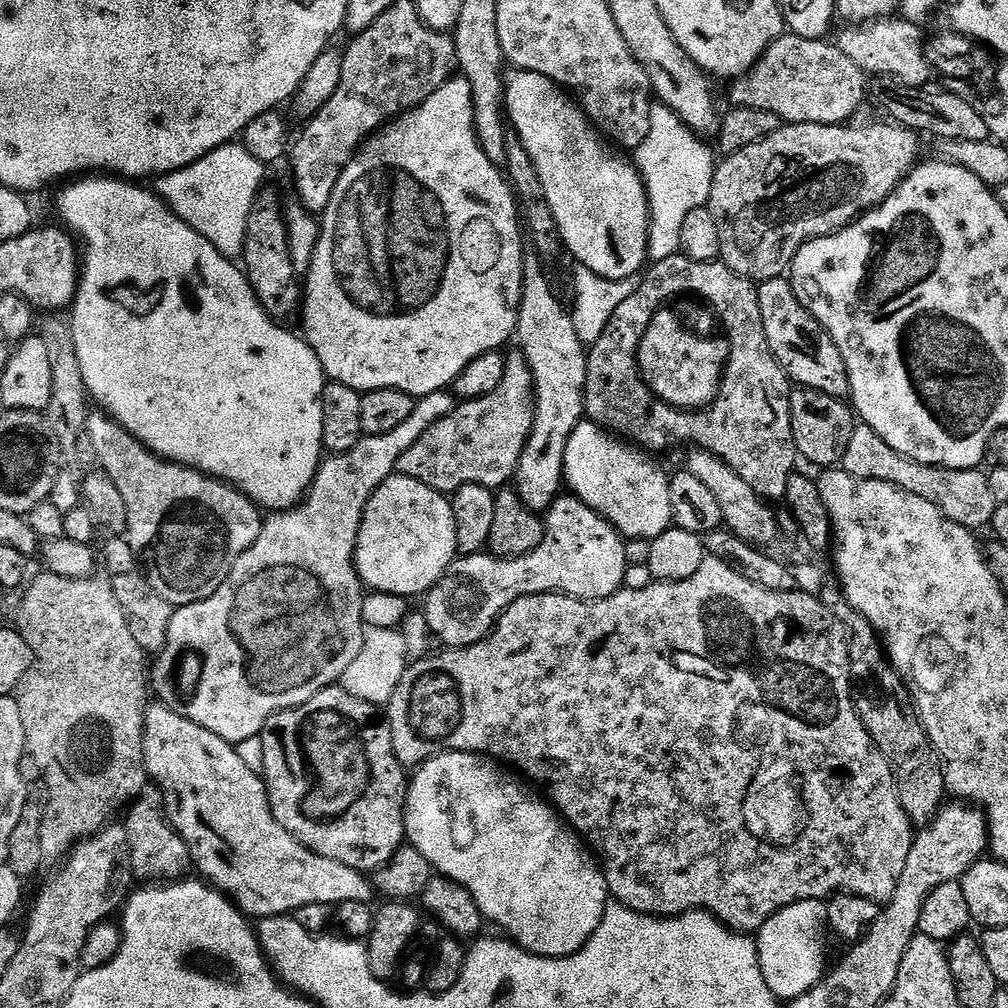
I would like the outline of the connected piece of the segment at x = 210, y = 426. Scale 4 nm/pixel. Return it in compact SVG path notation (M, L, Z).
M96 174L91 178L76 178L68 183L63 185L65 188L56 200L56 212L65 220L63 223L67 231L82 241L80 284L76 288L76 298L70 308L70 329L87 395L93 401L96 399L100 403L97 405L103 411L118 421L129 434L138 438L138 442L145 444L156 456L174 464L197 468L199 472L231 484L244 493L253 504L269 513L287 512L289 508L296 507L311 489L312 479L322 463L320 452L325 451L326 377L324 368L318 362L308 341L303 335L296 333L295 336L294 333L287 332L284 326L273 320L258 302L247 275L227 256L222 255L209 240L202 238L202 234L198 234L190 225L177 218L151 187L140 188L144 186L123 178L109 178L104 174Z

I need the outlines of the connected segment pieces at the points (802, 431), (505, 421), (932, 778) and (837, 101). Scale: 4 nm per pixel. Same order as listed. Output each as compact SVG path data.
M797 387L790 398L790 422L799 459L809 460L817 464L817 469L827 470L843 461L846 446L850 446L850 438L854 438L858 417L839 396L822 394L813 388Z
M520 350L508 352L506 374L498 382L498 390L477 400L457 403L455 410L446 414L402 458L398 458L396 472L418 482L428 484L442 493L451 494L462 486L477 484L500 490L516 475L518 458L530 438L535 418L535 398L531 370Z
M854 611L841 616L839 620L844 625L845 633L849 637L848 657L850 658L852 696L856 713L862 718L863 725L870 733L873 744L892 763L892 772L896 780L896 793L907 817L910 818L915 827L924 827L940 811L946 798L944 771L940 759L933 750L924 727L917 717L915 705L911 701L904 680L897 674L895 668L888 663L887 655L873 628L866 622L864 616Z
M785 34L735 81L731 103L778 114L782 122L790 124L844 124L861 108L866 80L861 68L835 43Z

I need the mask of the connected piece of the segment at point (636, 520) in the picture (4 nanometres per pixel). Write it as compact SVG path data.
M581 422L573 433L569 436L569 444L566 446L566 458L564 459L564 482L570 489L571 495L574 495L582 501L586 506L590 506L599 516L604 517L621 536L625 538L639 538L641 540L653 541L657 536L661 536L667 528L673 527L672 511L670 510L670 476L664 473L658 465L655 464L653 457L649 453L641 450L639 447L633 446L631 443L625 442L612 435L611 432L604 431L596 424L591 422Z

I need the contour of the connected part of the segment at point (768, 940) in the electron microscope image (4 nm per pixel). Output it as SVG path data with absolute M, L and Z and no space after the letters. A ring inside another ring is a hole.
M804 899L775 912L756 934L763 980L782 1002L791 1002L810 991L826 972L824 939L830 936L828 906L823 900Z

